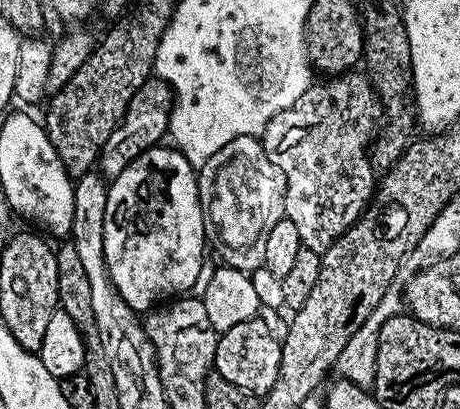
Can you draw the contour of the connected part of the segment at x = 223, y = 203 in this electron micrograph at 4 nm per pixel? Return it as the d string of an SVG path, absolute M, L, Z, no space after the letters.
M240 137L240 149L236 149L232 155L226 155L226 161L220 163L201 193L202 207L213 232L215 229L219 239L232 251L242 251L242 237L244 251L257 246L266 233L276 227L286 211L286 180L280 167L276 167L272 159L252 161L264 154L266 152L259 138Z

